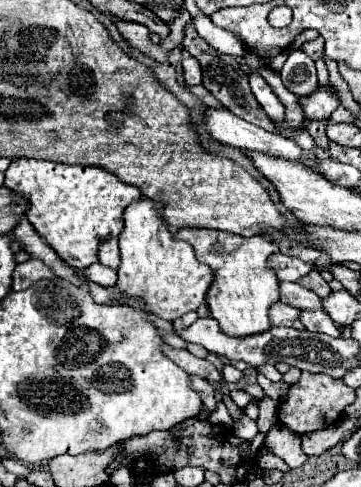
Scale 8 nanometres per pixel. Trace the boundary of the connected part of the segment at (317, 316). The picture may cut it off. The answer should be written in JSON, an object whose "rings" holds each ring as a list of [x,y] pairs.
{"rings":[[[320,308],[320,310],[304,310],[300,314],[300,322],[310,332],[324,332],[324,334],[328,334],[332,338],[342,336],[342,332],[336,328],[336,324],[332,322],[332,318],[328,316],[328,312],[324,308]]]}

